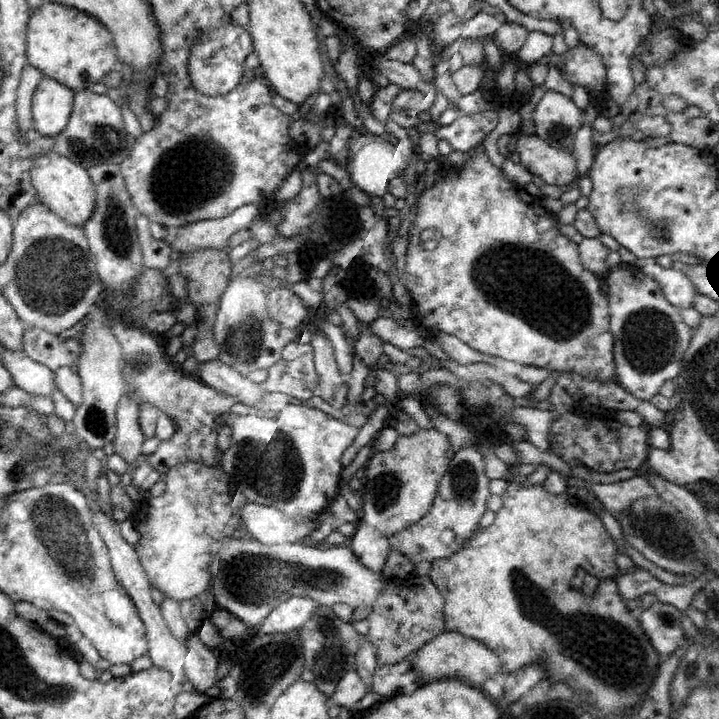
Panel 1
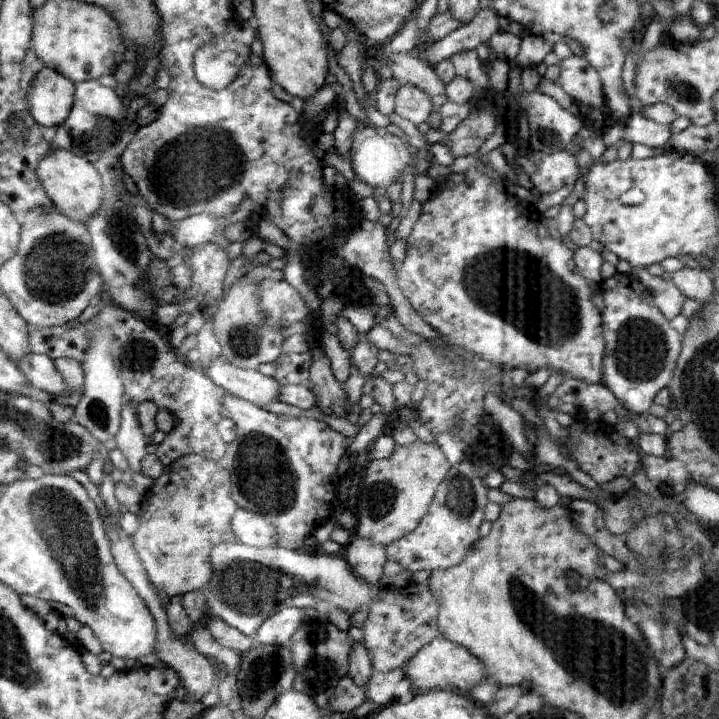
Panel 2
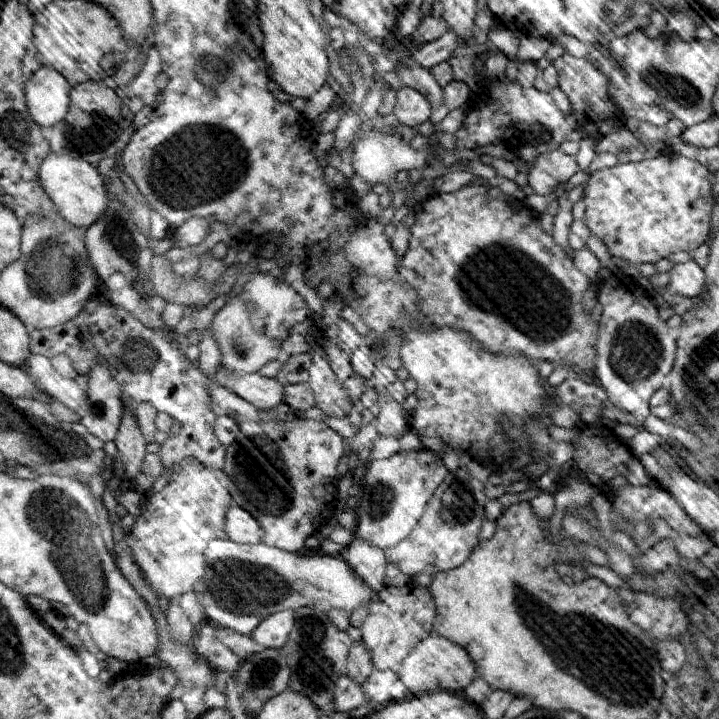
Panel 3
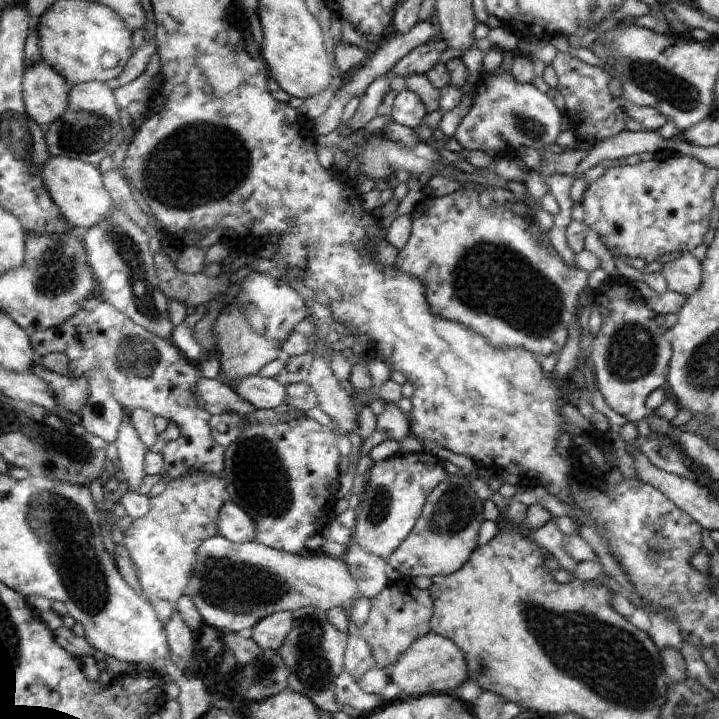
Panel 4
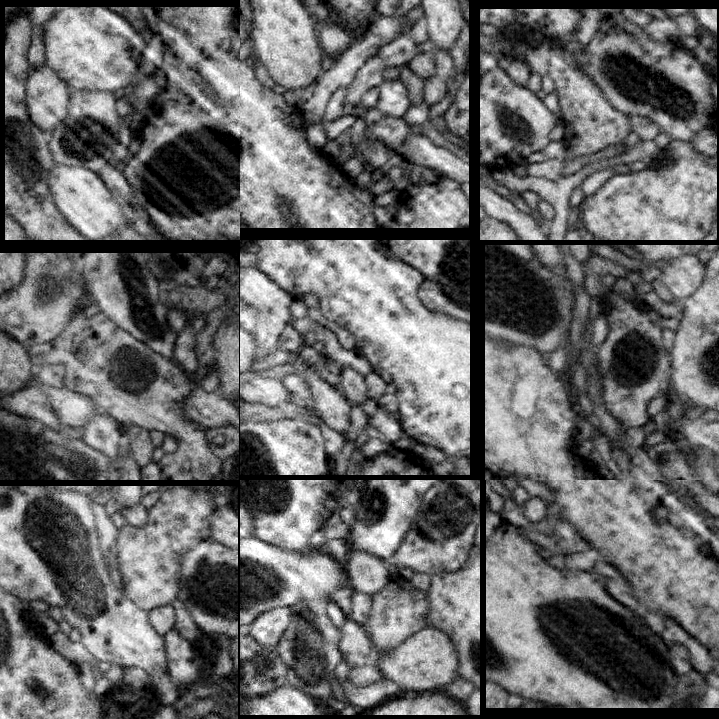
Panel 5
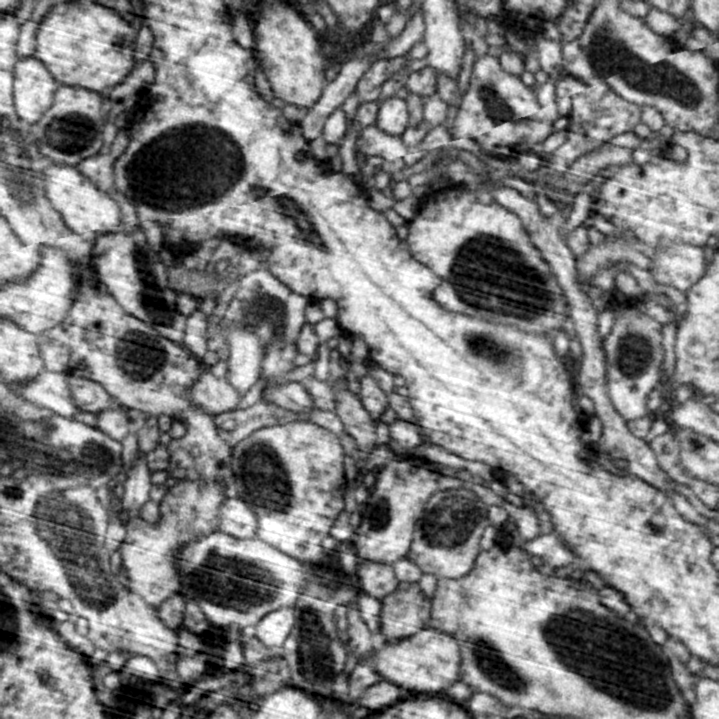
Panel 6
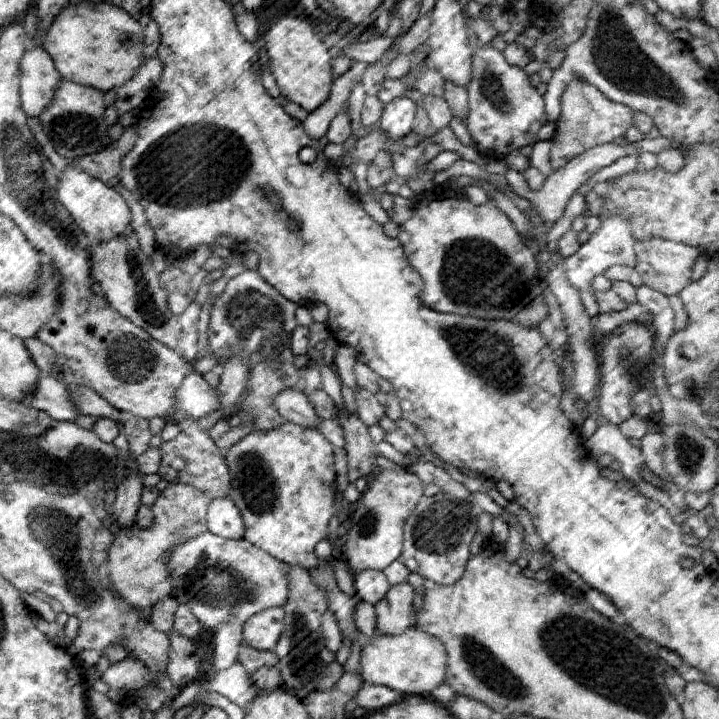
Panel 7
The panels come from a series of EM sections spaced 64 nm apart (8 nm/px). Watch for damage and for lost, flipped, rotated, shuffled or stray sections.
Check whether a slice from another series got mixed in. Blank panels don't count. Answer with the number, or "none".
none

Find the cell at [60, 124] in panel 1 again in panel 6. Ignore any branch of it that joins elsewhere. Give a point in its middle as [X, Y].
[34, 87]

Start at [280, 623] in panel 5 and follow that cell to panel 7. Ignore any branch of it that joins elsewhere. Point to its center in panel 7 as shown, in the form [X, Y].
[262, 632]

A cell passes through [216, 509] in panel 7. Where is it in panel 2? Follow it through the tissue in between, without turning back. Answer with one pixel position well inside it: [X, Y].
[249, 528]

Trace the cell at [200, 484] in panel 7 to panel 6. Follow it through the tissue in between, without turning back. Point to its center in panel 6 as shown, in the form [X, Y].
[143, 372]

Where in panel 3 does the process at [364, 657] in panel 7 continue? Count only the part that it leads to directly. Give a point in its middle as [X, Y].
[436, 665]

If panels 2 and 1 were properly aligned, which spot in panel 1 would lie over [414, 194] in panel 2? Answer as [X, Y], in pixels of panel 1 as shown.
[417, 186]

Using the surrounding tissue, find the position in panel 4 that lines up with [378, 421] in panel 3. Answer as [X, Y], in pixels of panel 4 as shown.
[378, 421]

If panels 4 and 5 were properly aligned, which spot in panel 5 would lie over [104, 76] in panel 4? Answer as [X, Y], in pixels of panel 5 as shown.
[108, 83]

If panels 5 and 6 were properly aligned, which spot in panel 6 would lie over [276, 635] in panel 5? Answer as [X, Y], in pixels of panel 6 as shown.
[284, 637]

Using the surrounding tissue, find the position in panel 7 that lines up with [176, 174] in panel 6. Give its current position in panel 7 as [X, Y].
[184, 172]

